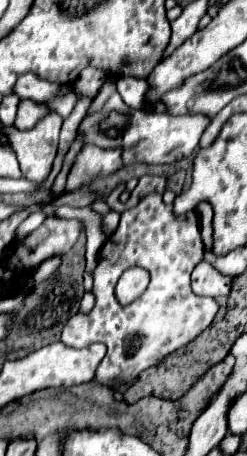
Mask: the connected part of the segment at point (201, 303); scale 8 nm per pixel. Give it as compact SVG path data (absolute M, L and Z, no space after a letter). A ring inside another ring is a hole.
M160 193L144 195L136 207L122 213L118 229L100 249L92 287L96 303L92 311L76 313L66 323L62 331L62 343L104 343L108 353L98 367L96 381L108 387L132 383L144 369L160 363L166 355L190 343L216 317L216 299L198 297L190 289L190 273L200 261L202 237L198 213L188 211L184 215L174 215L172 205L164 205ZM134 265L150 273L150 285L142 297L120 307L114 297L114 287L120 275Z

